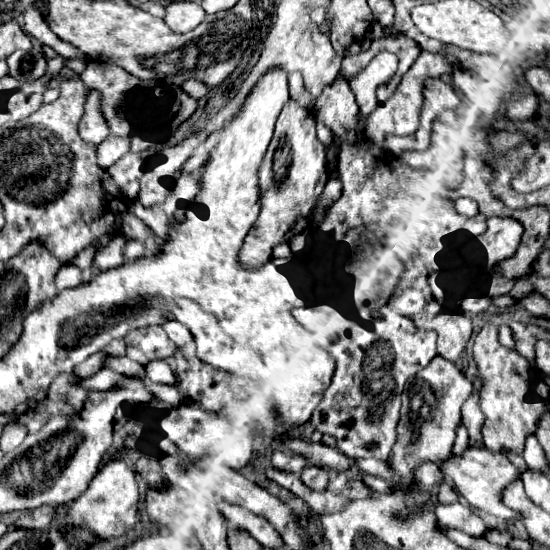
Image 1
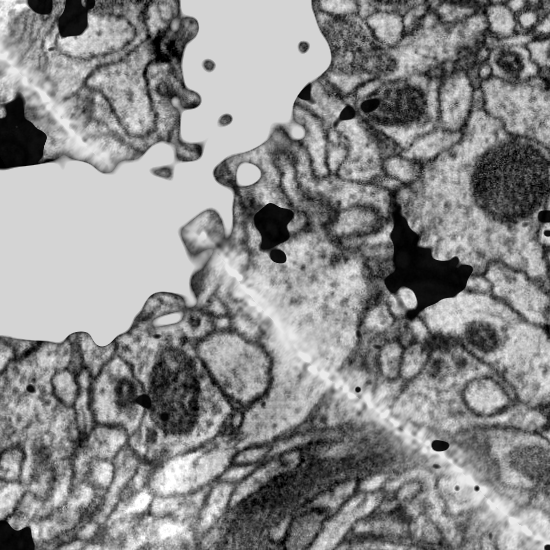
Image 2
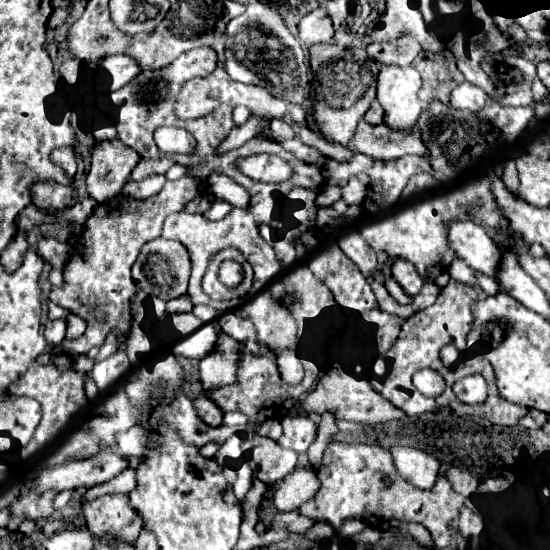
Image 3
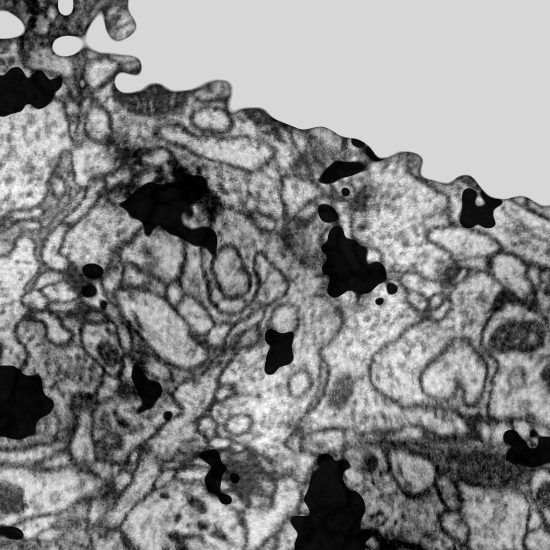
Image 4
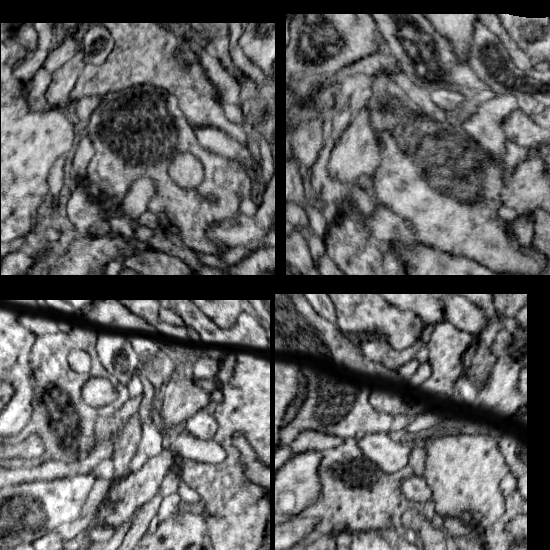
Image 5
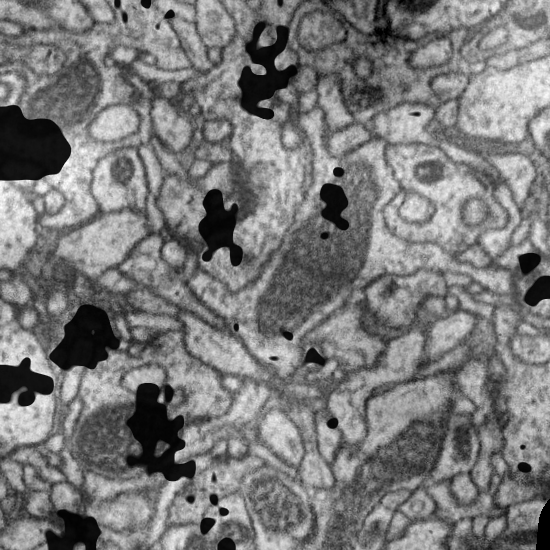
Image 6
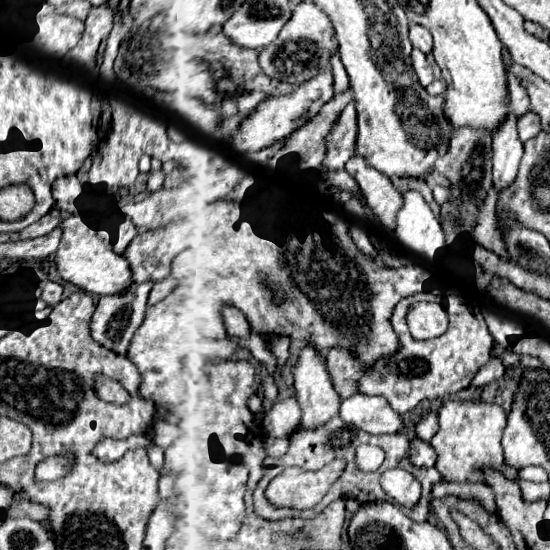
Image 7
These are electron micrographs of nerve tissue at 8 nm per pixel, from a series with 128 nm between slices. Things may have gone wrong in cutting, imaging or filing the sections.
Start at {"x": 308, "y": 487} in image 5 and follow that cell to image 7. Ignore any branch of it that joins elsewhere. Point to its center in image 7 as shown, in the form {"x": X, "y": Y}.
{"x": 321, "y": 403}

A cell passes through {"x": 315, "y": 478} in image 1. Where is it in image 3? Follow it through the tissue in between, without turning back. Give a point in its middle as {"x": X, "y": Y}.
{"x": 146, "y": 546}

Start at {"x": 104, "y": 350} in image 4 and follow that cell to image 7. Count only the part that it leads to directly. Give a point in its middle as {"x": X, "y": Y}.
{"x": 118, "y": 315}

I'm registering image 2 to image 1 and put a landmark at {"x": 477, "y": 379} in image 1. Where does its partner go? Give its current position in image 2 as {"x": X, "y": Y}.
{"x": 67, "y": 383}

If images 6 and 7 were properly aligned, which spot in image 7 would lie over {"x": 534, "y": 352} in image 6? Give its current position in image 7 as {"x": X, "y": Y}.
{"x": 532, "y": 249}

